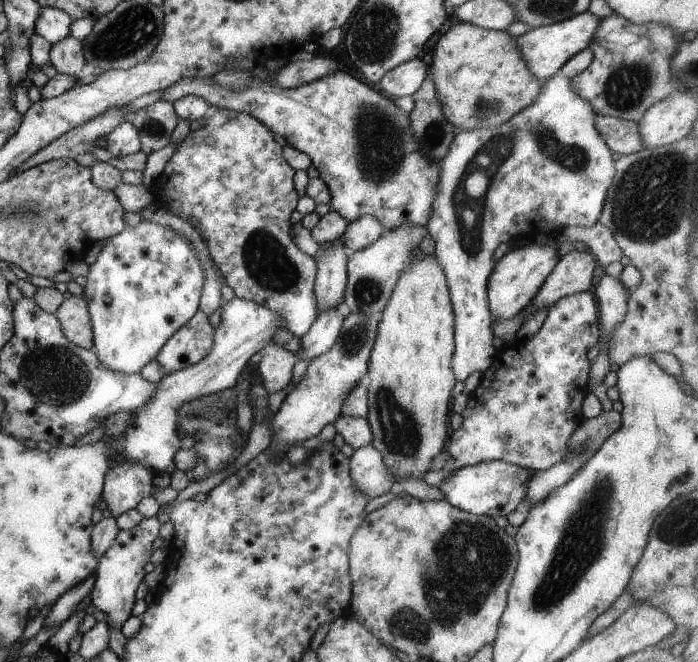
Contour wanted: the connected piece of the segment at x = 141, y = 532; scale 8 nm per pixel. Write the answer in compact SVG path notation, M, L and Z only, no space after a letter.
M157 517L141 519L136 527L130 529L118 529L112 545L98 558L96 564L95 580L90 590L90 609L101 610L105 614L108 628L121 628L121 625L129 616L135 601L135 591L143 580L143 566L151 556L151 542L158 536L160 527Z

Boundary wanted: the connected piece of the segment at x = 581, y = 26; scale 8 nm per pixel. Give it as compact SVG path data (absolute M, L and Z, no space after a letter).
M588 11L581 12L576 16L539 27L525 32L515 39L515 46L519 50L519 56L523 60L523 64L529 68L531 75L537 80L550 78L555 72L560 71L561 66L579 50L583 50L585 46L589 47L589 40L593 36L593 32L597 30L599 19Z

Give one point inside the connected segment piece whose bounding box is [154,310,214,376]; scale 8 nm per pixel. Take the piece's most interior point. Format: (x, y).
(191, 341)

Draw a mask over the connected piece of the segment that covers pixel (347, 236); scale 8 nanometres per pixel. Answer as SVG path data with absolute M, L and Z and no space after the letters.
M358 216L357 220L352 220L347 224L343 234L341 234L341 240L345 244L345 254L351 256L356 250L367 248L379 236L383 236L387 232L389 230L373 216Z

